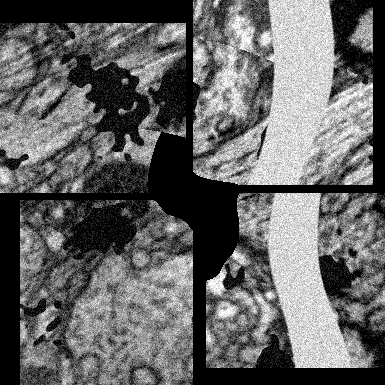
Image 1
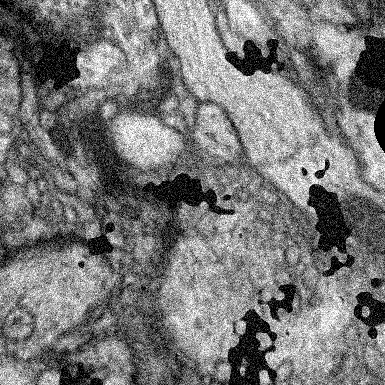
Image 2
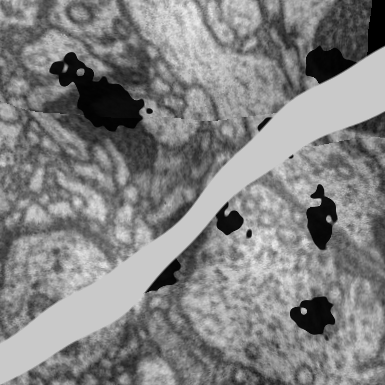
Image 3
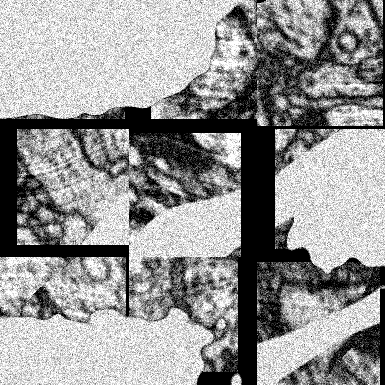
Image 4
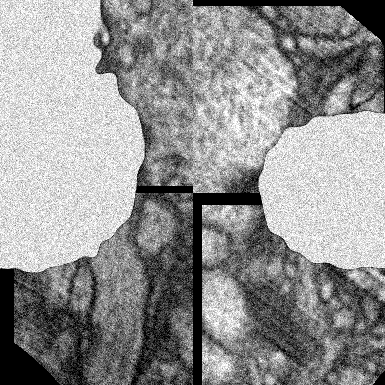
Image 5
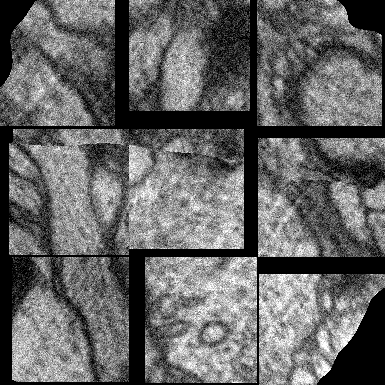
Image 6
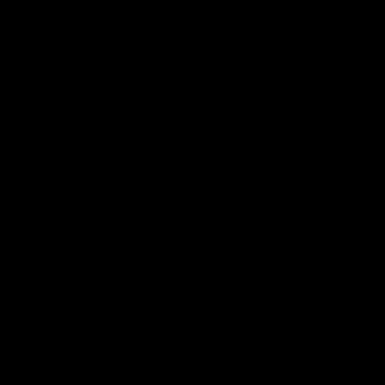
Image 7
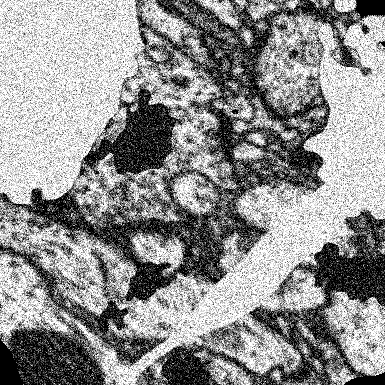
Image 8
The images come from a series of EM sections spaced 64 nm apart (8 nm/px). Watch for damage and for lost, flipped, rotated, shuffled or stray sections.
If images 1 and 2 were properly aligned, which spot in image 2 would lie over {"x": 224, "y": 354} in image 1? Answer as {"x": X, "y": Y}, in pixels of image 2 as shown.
{"x": 22, "y": 127}

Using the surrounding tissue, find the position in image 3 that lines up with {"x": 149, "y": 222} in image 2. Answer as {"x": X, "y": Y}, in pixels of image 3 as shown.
{"x": 164, "y": 221}

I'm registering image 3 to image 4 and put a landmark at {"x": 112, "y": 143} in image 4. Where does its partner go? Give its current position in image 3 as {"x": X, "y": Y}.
{"x": 238, "y": 22}

